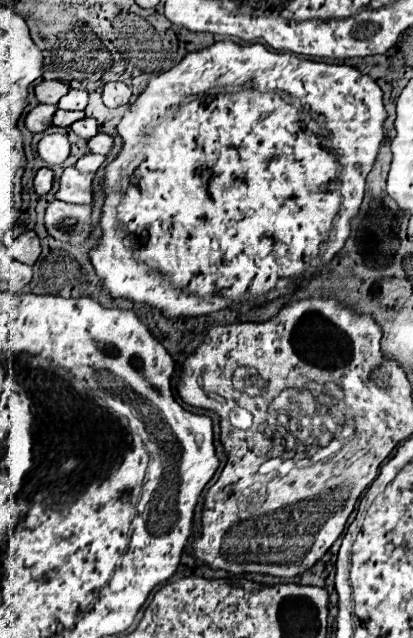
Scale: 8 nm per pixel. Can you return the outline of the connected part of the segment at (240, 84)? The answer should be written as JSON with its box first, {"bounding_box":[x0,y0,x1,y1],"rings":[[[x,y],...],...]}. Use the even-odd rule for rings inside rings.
{"bounding_box":[90,40,388,320],"rings":[[[222,40],[222,42],[214,42],[208,48],[188,52],[174,68],[158,74],[154,80],[148,82],[144,92],[136,96],[136,100],[128,106],[126,114],[116,126],[122,138],[122,150],[106,166],[106,172],[104,172],[104,180],[102,180],[104,206],[100,214],[102,234],[96,240],[98,244],[90,250],[90,262],[94,266],[96,276],[102,280],[102,288],[108,290],[112,300],[126,298],[132,302],[148,304],[150,308],[158,310],[166,320],[198,318],[202,314],[228,308],[232,304],[243,306],[241,310],[240,308],[236,310],[244,314],[255,307],[253,304],[262,304],[262,302],[266,304],[274,298],[294,294],[304,278],[308,278],[310,274],[324,272],[328,262],[344,248],[344,240],[348,240],[352,216],[360,212],[360,204],[364,198],[366,176],[376,162],[380,144],[384,140],[384,120],[388,114],[386,114],[382,96],[384,92],[376,84],[376,80],[370,78],[368,74],[362,74],[356,66],[326,64],[318,60],[300,58],[296,54],[278,54],[258,42],[240,46],[232,40]],[[216,88],[222,88],[222,92],[230,92],[234,88],[242,88],[242,90],[234,94],[218,94]]]}

